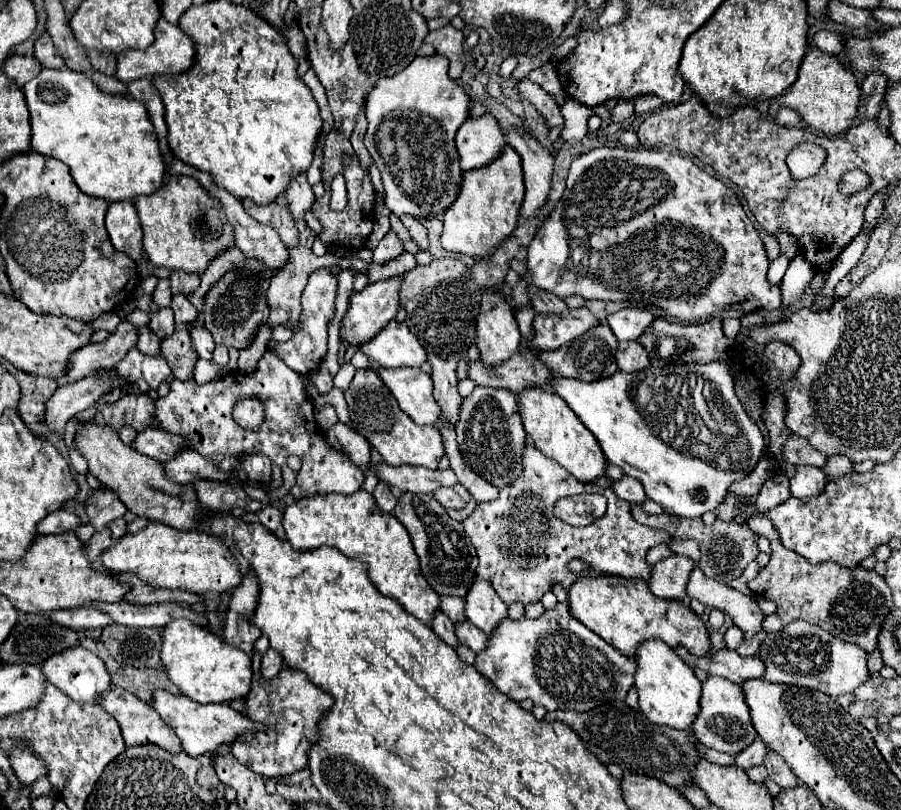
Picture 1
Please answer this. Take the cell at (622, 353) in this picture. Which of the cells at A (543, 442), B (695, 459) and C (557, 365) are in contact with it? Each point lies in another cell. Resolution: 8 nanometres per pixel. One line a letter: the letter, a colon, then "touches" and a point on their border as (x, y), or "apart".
A: apart
B: touches (632, 371)
C: touches (614, 356)

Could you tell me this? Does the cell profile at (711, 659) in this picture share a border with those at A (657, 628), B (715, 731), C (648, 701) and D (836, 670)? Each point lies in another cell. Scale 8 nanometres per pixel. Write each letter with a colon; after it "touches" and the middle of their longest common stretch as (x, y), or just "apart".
A: touches (690, 651)
B: touches (724, 678)
C: touches (683, 659)
D: touches (762, 663)

